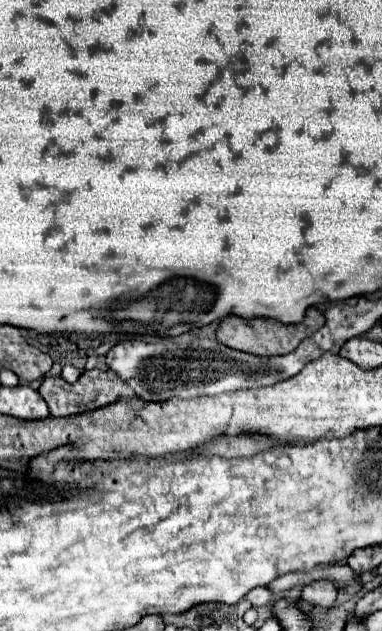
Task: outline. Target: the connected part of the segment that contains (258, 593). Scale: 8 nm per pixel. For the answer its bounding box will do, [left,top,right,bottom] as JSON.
[247,588,275,606]

